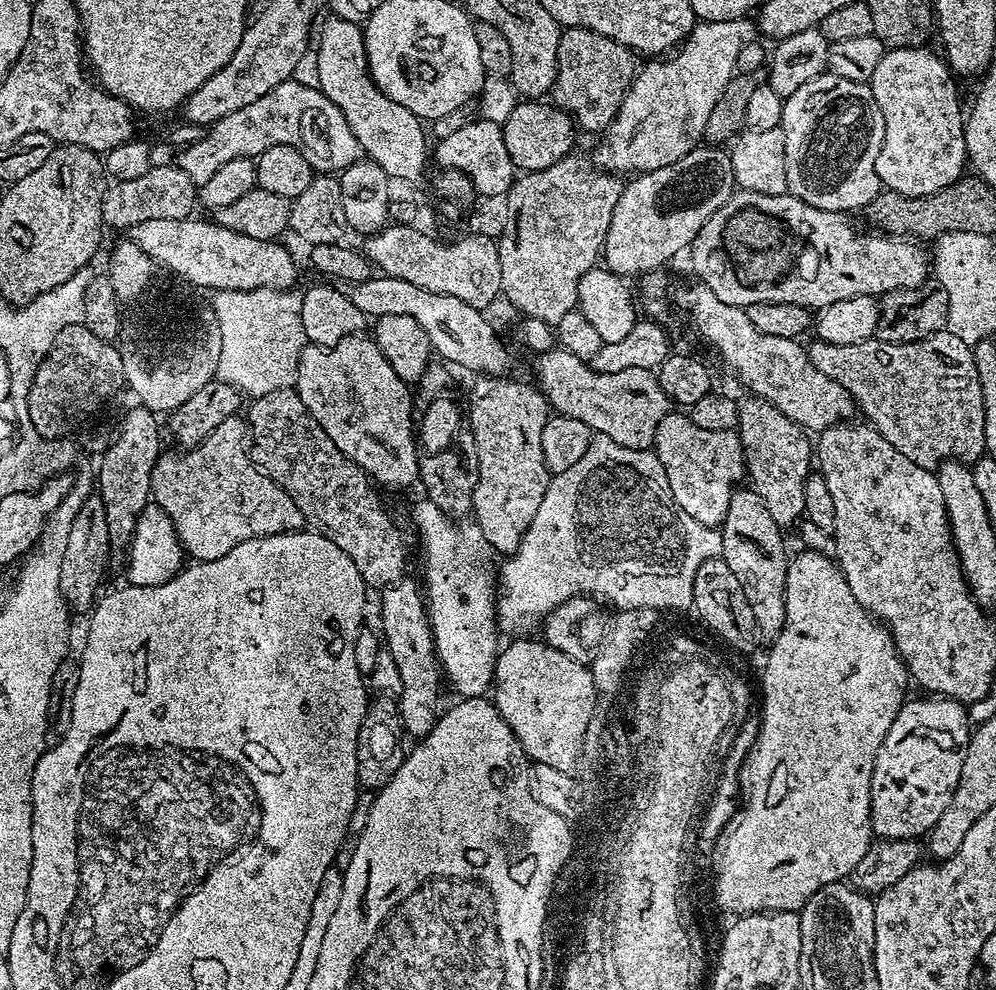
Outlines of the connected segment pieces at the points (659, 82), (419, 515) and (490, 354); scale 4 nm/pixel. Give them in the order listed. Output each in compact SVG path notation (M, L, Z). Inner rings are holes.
M755 19L723 20L722 22L698 22L692 28L688 39L663 58L652 58L648 64L637 71L632 79L630 90L614 118L614 122L603 133L604 156L608 159L607 167L613 173L641 174L658 170L659 167L670 166L678 162L705 139L704 131L713 113L714 104L725 90L736 72L736 59L744 44L753 43L758 36L758 24Z
M426 498L412 510L420 532L426 603L441 669L463 699L485 697L495 683L500 634L496 622L496 553L474 520L458 521Z
M383 274L373 275L371 280L361 284L351 285L346 294L352 299L354 306L358 306L358 310L364 312L365 317L407 314L409 318L414 318L414 322L420 323L422 330L426 330L433 353L449 365L457 364L460 368L469 368L470 371L480 372L476 374L484 376L504 376L507 373L508 348L496 337L491 322L484 317L485 313L479 308L466 306L466 302L450 298L446 294L422 290L414 286L414 282Z

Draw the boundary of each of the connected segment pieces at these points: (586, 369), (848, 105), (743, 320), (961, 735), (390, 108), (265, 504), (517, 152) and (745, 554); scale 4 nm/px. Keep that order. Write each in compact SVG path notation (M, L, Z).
M559 346L539 353L535 360L535 379L553 413L578 418L578 422L586 422L593 433L609 436L627 448L648 450L653 447L658 426L670 411L668 396L653 369L596 372L591 363L574 358L574 354Z
M826 70L821 76L814 78L810 82L806 82L806 86L801 86L799 90L794 90L794 94L786 97L779 128L784 131L784 137L786 138L786 178L788 192L793 196L797 196L802 202L806 202L810 206L818 206L818 210L852 214L855 208L856 211L863 210L881 192L882 185L878 178L876 163L878 162L878 150L882 150L882 142L884 141L884 123L882 122L882 110L878 106L878 102L874 102L872 89L865 81L842 78L841 76L835 76L832 71Z
M693 282L680 292L680 304L696 319L700 336L720 355L720 360L745 384L751 395L768 400L786 418L805 430L819 434L825 428L853 419L858 407L852 395L834 378L826 378L808 356L808 349L799 339L774 338L774 334L762 334L762 330L750 322L747 311L730 306L714 294L705 284Z
M947 698L905 699L898 710L878 754L870 778L870 818L873 837L881 840L915 840L932 831L934 822L942 818L942 810L950 806L950 798L962 775L962 762L968 749L968 738L974 728L968 719L967 707L959 700Z
M329 17L320 34L318 52L316 54L317 87L343 112L347 124L353 130L355 137L365 155L380 165L392 180L404 182L416 181L424 172L426 164L426 136L420 118L398 102L394 102L373 81L368 67L368 54L364 31L361 25L348 22L346 19Z
M239 415L226 418L226 422L222 422L219 426L211 432L207 438L202 441L197 448L189 448L183 453L184 457L177 462L174 457L168 454L161 455L160 459L156 461L154 470L152 471L152 495L151 499L162 510L166 510L166 514L172 519L172 524L176 528L176 532L180 535L180 542L185 553L192 555L193 561L199 562L201 560L213 560L214 558L222 558L222 554L226 554L231 550L235 544L246 542L255 536L273 536L274 534L282 534L283 532L298 532L305 527L306 521L302 510L298 510L298 506L294 502L294 498L290 498L290 494L285 488L279 488L270 477L264 472L260 471L255 464L252 463L252 457L249 449L246 447L246 424Z
M528 98L517 102L510 116L504 121L506 152L513 159L513 166L521 173L546 170L563 156L573 155L578 125L567 112L548 102Z
M751 486L737 487L730 498L730 506L726 506L726 518L720 528L722 550L720 556L734 570L734 578L738 578L742 600L748 603L760 632L767 638L774 638L782 630L786 618L786 574L790 552L784 549L785 533L774 522L770 510L766 510L766 502L758 498Z

